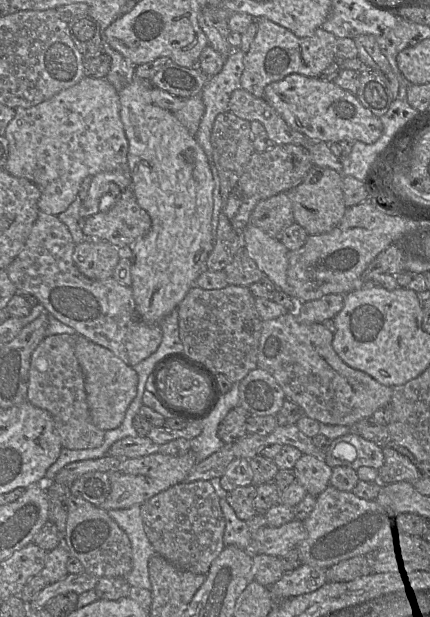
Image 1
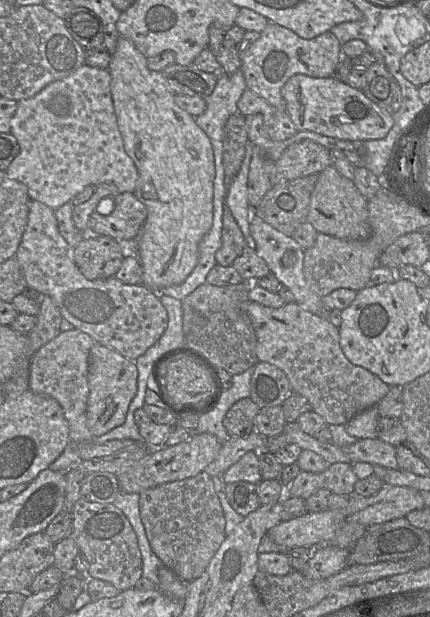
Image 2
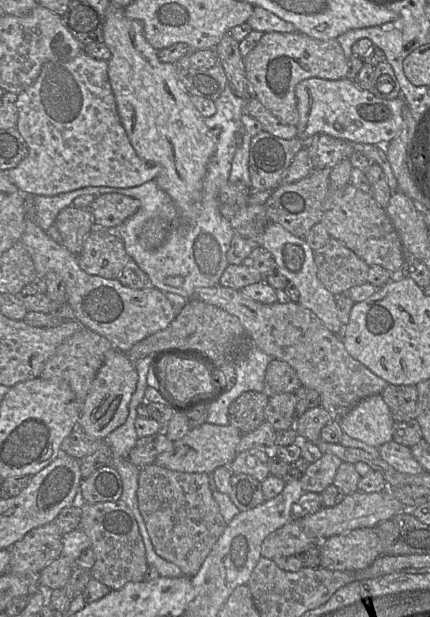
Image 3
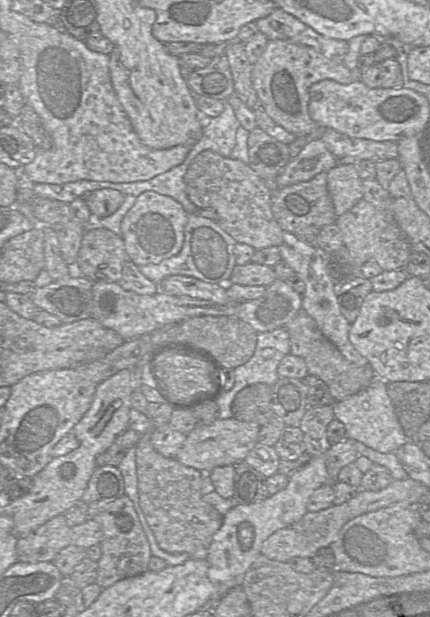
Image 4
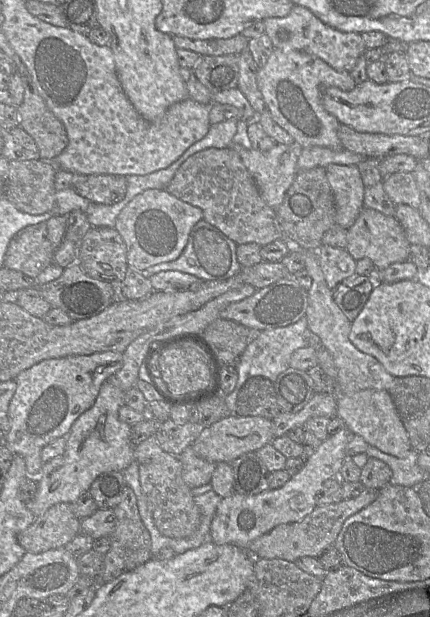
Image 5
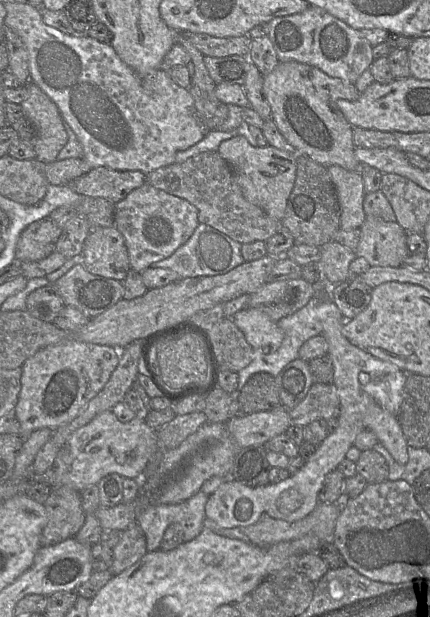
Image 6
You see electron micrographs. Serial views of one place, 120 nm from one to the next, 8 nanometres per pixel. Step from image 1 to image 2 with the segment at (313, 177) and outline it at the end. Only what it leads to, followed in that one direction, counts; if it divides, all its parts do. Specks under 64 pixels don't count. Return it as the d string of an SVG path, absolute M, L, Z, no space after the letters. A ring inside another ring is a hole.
M333 165L318 173L310 196L307 221L318 232L340 239L364 239L371 232L368 200L358 191L353 180L344 177Z

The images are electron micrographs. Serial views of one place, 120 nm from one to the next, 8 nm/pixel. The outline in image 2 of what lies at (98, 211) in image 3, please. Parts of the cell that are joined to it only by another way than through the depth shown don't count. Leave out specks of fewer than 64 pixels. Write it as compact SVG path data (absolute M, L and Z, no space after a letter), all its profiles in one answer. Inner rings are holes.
M133 192L118 193L111 198L113 209L104 215L94 211L89 220L89 233L110 236L117 241L134 240L147 219L146 206Z

